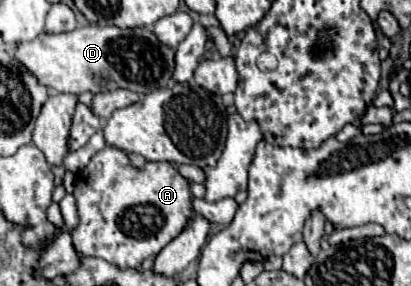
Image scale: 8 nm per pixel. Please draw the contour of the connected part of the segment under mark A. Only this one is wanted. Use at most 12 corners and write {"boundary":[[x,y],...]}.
{"boundary":[[106,145],[74,181],[86,257],[134,269],[194,217],[172,163]]}

